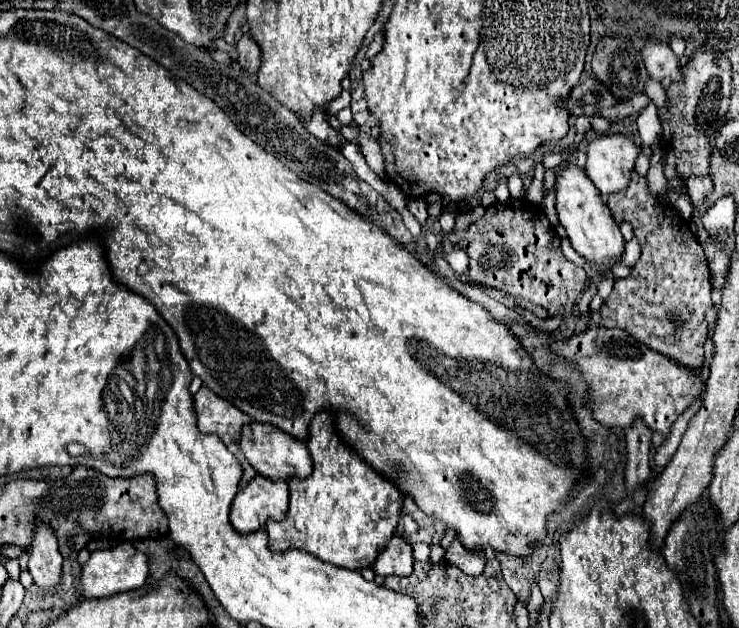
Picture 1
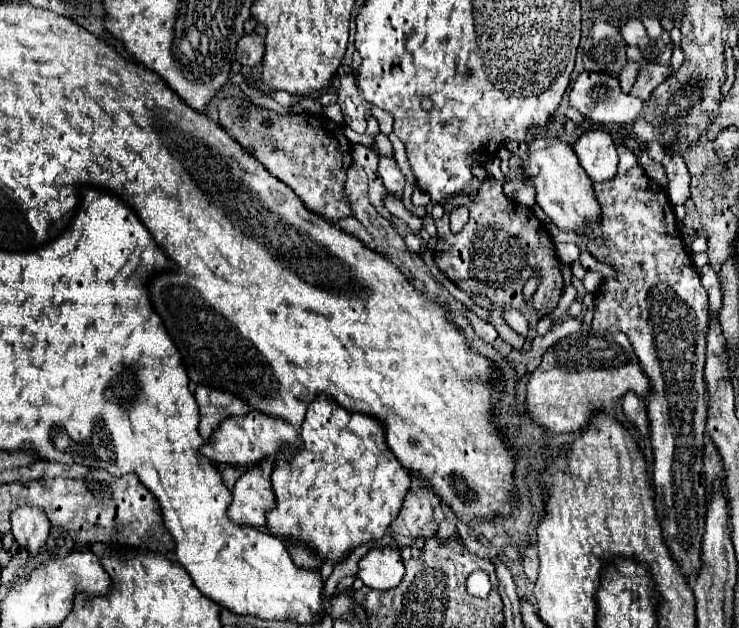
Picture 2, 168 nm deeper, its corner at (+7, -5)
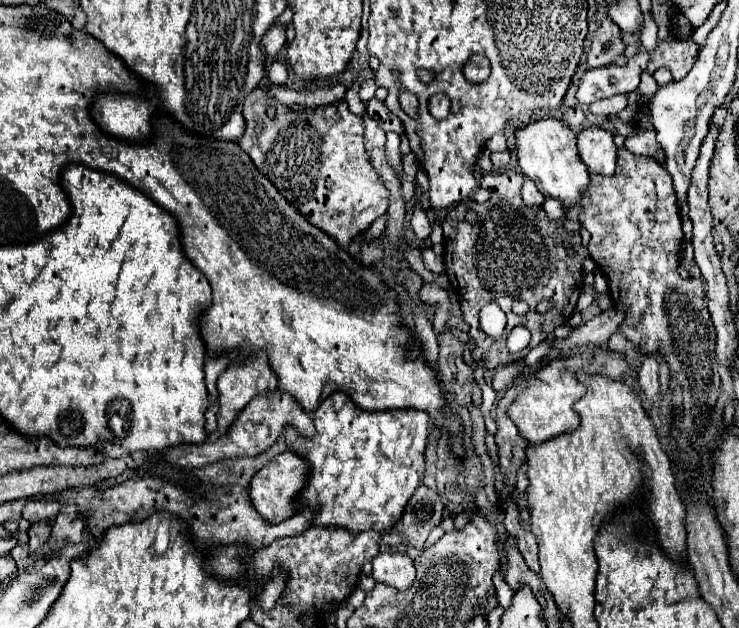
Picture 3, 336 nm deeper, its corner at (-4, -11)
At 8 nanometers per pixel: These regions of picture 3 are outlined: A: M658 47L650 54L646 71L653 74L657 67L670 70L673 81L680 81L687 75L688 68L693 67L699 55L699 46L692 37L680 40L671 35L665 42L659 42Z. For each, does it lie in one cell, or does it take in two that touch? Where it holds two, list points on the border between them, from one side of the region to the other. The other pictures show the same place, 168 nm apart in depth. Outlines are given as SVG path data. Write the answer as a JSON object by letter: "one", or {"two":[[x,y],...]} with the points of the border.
{"A":"one"}

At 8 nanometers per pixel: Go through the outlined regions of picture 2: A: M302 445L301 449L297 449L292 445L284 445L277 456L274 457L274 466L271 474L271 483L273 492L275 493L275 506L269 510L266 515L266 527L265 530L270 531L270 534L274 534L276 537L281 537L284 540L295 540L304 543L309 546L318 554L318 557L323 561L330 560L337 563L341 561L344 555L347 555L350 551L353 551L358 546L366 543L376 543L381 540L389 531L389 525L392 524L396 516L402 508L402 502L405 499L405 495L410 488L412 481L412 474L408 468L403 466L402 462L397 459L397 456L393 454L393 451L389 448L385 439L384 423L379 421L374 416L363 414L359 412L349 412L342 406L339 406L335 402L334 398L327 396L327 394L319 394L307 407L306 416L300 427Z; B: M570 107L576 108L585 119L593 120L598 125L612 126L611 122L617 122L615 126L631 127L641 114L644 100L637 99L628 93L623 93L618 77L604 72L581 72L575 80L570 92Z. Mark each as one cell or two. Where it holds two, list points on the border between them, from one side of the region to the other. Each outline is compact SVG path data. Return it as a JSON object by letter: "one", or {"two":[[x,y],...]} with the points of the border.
{"A":"one","B":"one"}

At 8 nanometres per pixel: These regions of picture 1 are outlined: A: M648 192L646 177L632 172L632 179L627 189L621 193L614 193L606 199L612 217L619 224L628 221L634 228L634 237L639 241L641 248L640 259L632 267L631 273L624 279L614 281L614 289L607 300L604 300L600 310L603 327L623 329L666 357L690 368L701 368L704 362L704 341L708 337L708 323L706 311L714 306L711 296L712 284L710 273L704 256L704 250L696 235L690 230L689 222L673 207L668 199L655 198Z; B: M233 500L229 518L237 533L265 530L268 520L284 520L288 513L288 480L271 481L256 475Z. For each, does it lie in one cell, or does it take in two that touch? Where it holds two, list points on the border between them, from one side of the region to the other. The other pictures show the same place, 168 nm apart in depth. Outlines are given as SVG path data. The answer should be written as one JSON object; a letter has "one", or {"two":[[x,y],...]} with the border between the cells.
{"A":"one","B":"one"}

